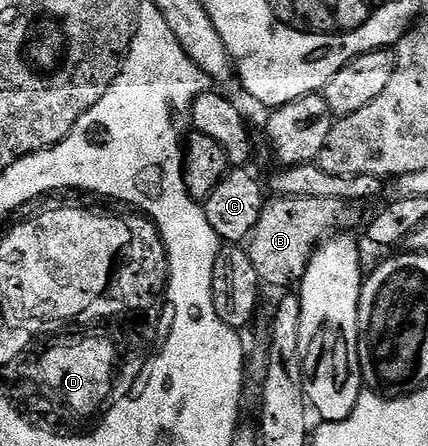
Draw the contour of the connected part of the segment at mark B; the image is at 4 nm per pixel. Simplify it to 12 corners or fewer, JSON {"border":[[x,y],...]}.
{"border":[[274,197],[245,251],[263,286],[297,286],[339,228],[336,199]]}

